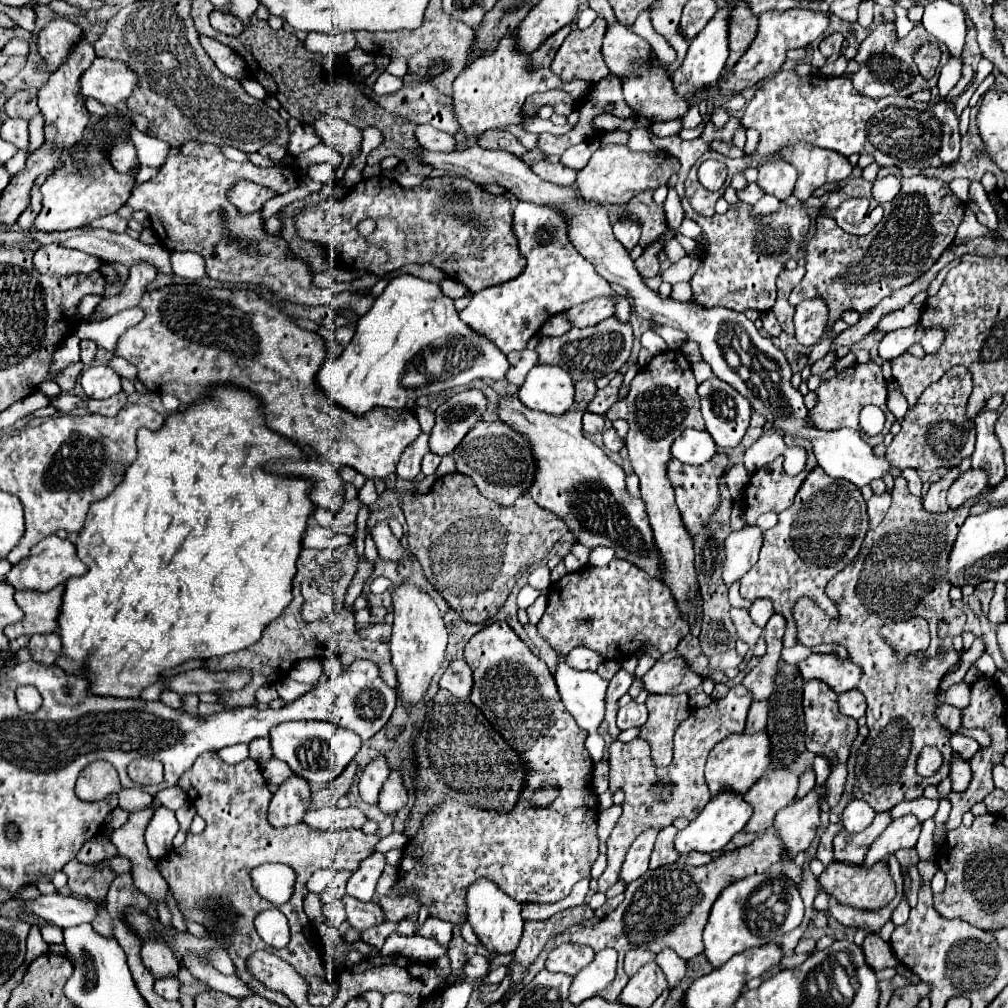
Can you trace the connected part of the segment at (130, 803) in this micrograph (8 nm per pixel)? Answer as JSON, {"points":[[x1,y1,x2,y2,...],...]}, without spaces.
{"points":[[139,788,119,790,117,796,119,796,119,806,125,808,125,810,131,810,131,812,137,812,137,810,141,810,141,808,145,808,147,804,153,802,153,796,151,796,151,794,145,794,145,792,139,790]]}

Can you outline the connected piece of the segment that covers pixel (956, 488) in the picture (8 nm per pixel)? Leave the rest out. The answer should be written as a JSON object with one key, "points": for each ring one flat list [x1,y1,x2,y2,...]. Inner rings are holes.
{"points":[[971,468,967,472,963,472,949,488,947,492,947,502,951,508,959,506,961,502,965,502,965,498,971,498,973,494,979,494,983,488,989,486,989,474,987,470,981,468]]}

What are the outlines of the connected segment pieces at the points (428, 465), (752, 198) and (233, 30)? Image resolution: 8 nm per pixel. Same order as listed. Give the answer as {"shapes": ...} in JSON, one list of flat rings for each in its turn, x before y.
{"shapes":[[[429,452,429,454,423,458,423,474,425,474,425,476,431,476,431,474,437,470,439,462,441,462,441,458,439,458,437,454]],[[756,182,749,183,746,188,737,191,738,198,747,203,754,205,757,201,765,195,763,190]],[[213,10,209,14,209,22,215,30,223,32,223,34,231,34,231,36,239,36,243,30,243,22,231,14,231,12,221,12,221,10]]]}

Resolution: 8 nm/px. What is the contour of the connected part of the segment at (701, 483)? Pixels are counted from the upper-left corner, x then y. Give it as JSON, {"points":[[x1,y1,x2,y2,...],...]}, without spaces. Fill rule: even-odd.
{"points":[[717,452,709,462,701,464,701,466,689,466,689,464,677,462,675,458,671,458,667,462,667,476,669,476,669,480,673,484,673,490,675,490,677,508,681,512,683,524,685,524,685,528,691,536,699,534,705,528,705,522,719,508,719,502,721,502,719,478,727,470,727,466,729,466,729,454,725,454,725,452]]}

